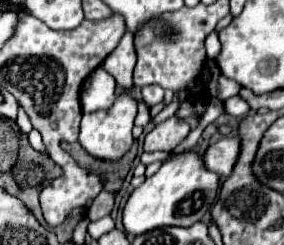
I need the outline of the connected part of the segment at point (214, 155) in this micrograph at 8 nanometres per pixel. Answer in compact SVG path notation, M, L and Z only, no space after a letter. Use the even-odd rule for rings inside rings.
M224 136L218 142L208 146L208 150L204 154L206 168L212 172L218 172L226 180L226 176L230 176L236 160L238 160L238 152L240 152L238 136Z

